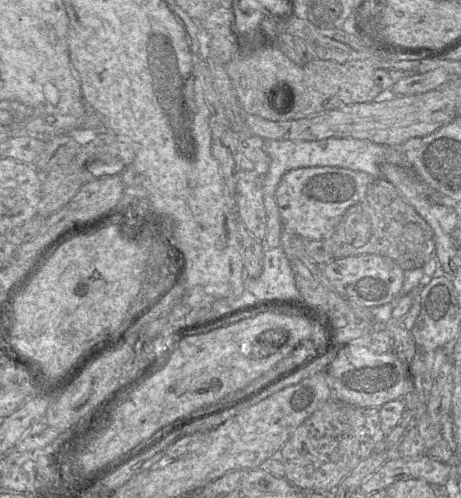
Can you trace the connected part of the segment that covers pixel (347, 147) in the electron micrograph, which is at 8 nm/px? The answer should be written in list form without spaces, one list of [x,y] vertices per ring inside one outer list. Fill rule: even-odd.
[[[330,137],[318,141],[291,141],[291,140],[264,140],[264,149],[270,158],[270,167],[268,172],[263,176],[263,199],[264,194],[270,193],[275,195],[276,188],[280,183],[283,175],[293,169],[304,167],[341,167],[356,171],[362,171],[372,177],[380,177],[380,165],[382,163],[392,163],[404,169],[411,169],[408,161],[404,157],[400,147],[390,147],[373,143],[369,140],[356,138],[338,138]]]

